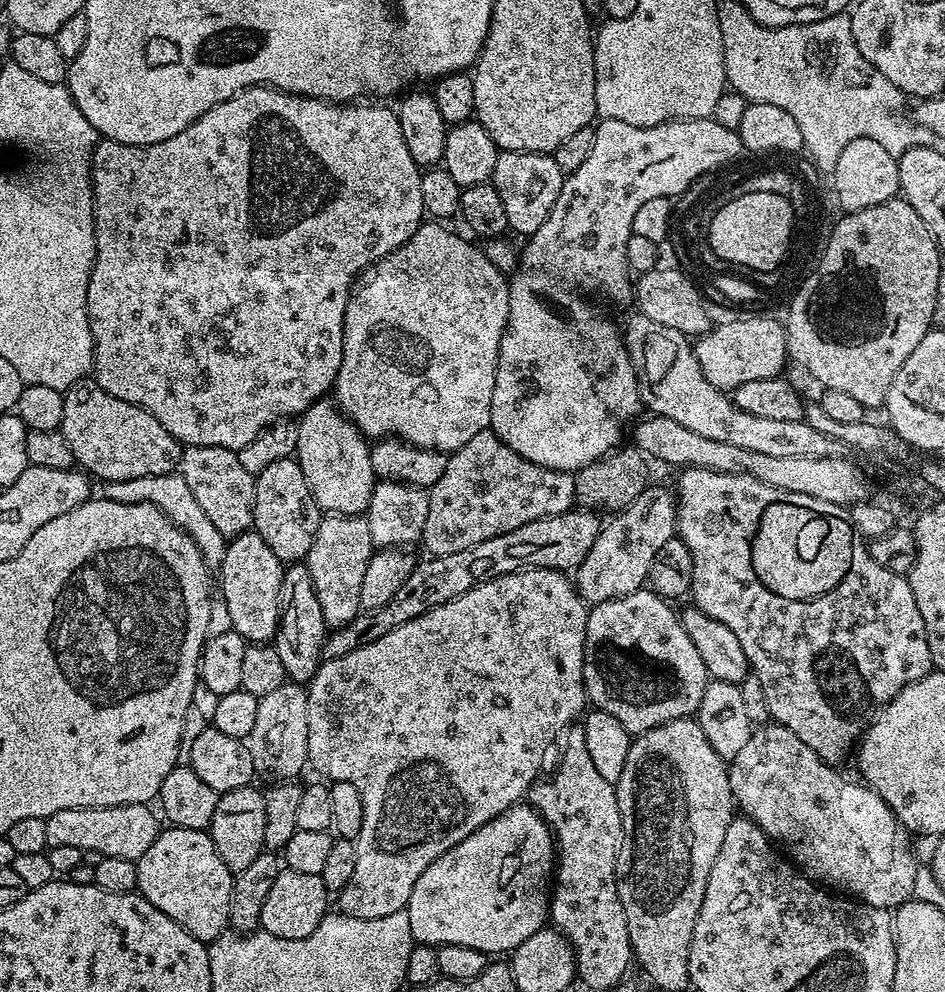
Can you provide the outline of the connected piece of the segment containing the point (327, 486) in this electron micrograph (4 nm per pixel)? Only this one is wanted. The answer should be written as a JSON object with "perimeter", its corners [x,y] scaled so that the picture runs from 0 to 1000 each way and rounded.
{"perimeter":[[[350,402],[333,403],[317,420],[313,427],[315,433],[315,450],[311,463],[317,467],[320,478],[324,478],[324,486],[334,503],[334,509],[347,518],[357,520],[379,520],[389,515],[392,498],[400,486],[396,478],[396,470],[392,470],[392,448],[384,435],[379,434],[372,426],[356,410]]]}

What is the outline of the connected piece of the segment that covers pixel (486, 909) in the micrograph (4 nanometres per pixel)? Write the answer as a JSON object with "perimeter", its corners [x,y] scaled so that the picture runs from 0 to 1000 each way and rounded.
{"perimeter":[[[554,808],[545,810],[543,815],[537,815],[527,825],[514,829],[506,837],[502,837],[502,841],[489,845],[489,849],[485,849],[485,853],[472,857],[472,861],[468,861],[468,865],[455,869],[455,873],[451,873],[451,877],[447,877],[442,889],[438,889],[438,897],[434,901],[430,916],[434,925],[434,942],[437,949],[440,952],[452,952],[454,954],[465,954],[467,952],[497,954],[502,958],[517,962],[524,962],[524,960],[543,961],[548,954],[552,953],[552,950],[556,950],[557,946],[561,946],[571,935],[577,934],[578,928],[581,926],[582,904],[586,894],[587,874],[588,856],[586,854],[584,840],[581,839],[580,831],[571,824],[570,819]]]}

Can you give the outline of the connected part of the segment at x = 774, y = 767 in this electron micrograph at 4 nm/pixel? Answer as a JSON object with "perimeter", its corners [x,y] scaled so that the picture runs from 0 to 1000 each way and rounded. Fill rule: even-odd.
{"perimeter":[[[820,728],[797,733],[789,752],[770,770],[778,814],[782,818],[784,815],[790,826],[797,827],[814,847],[824,852],[833,866],[856,887],[896,901],[909,910],[946,917],[966,906],[968,900],[965,898],[969,895],[969,863],[961,848],[963,840],[927,797],[913,789],[905,790],[885,777],[889,776],[873,770],[840,736]]]}

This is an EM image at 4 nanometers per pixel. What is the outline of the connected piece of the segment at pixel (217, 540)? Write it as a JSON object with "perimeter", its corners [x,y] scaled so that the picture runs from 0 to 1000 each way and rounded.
{"perimeter":[[[177,476],[154,482],[138,482],[137,484],[115,484],[109,489],[109,503],[130,508],[162,508],[176,522],[180,522],[187,532],[192,532],[210,550],[216,568],[221,571],[231,571],[235,567],[238,554],[241,553],[241,544],[222,526],[218,514],[205,503],[201,490],[197,490],[197,482],[188,478]]]}

